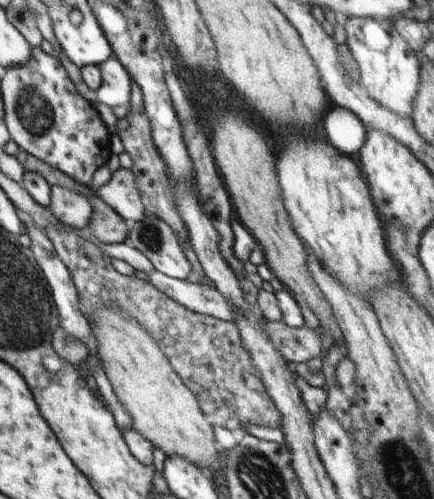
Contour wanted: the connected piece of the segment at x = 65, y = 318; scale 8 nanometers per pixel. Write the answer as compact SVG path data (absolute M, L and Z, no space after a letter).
M18 209L17 211L19 219L23 225L23 230L31 239L30 251L32 252L32 256L37 261L37 264L39 265L43 275L45 275L45 278L47 278L47 284L49 285L50 292L52 293L54 302L56 303L56 313L60 321L59 327L65 330L67 334L77 337L77 339L80 339L85 345L87 345L86 338L90 337L92 332L90 330L89 322L80 310L78 292L76 291L67 267L58 258L58 254L54 250L52 242L46 239L41 228L33 222L33 218L31 218L31 216L26 212L22 212Z

